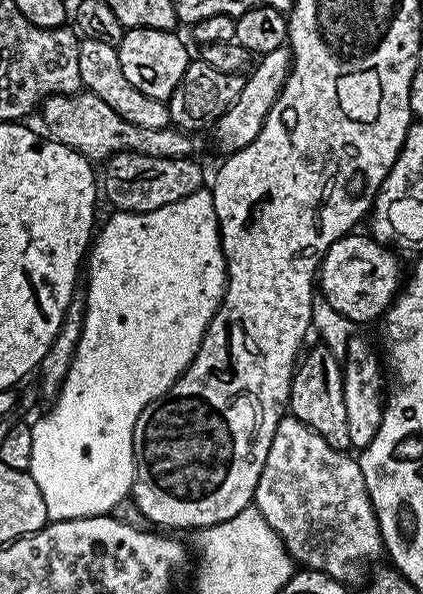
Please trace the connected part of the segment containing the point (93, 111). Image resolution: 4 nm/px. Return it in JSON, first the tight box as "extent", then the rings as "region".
{"extent":[43,92,197,164],"region":[[[87,92],[52,94],[44,99],[43,110],[43,129],[47,137],[66,144],[66,148],[78,152],[96,164],[103,163],[118,152],[138,152],[163,158],[190,158],[197,153],[195,133],[181,130],[171,124],[166,128],[138,128],[138,124],[122,120],[122,116],[118,116],[118,112],[110,108],[110,104],[105,104],[103,100],[98,100],[98,96]]]}

